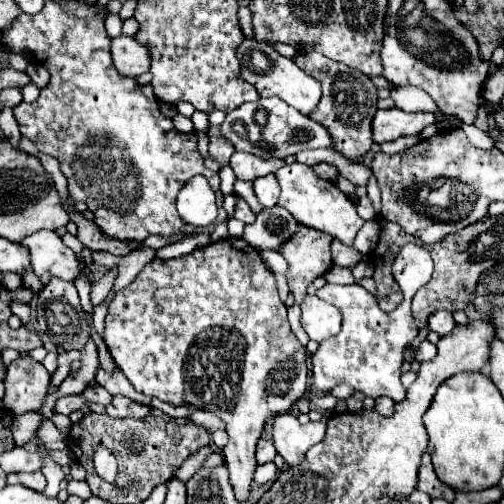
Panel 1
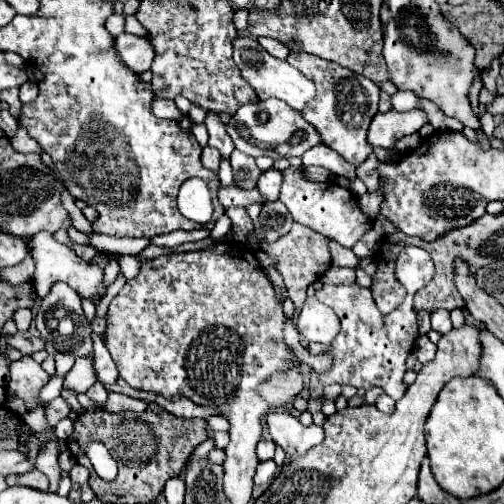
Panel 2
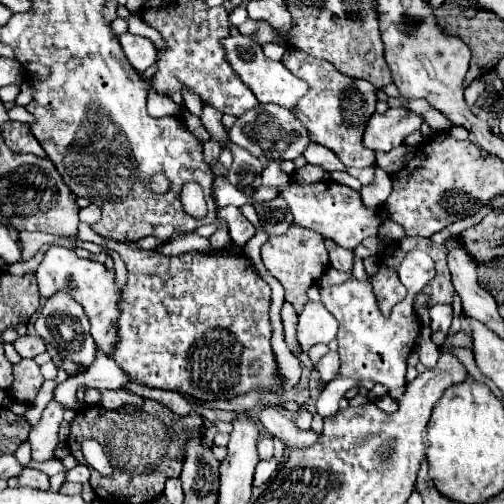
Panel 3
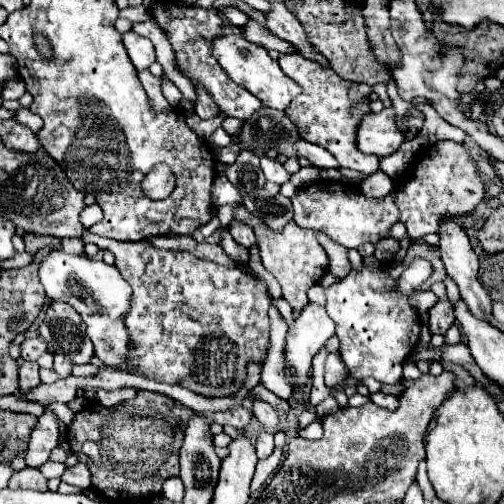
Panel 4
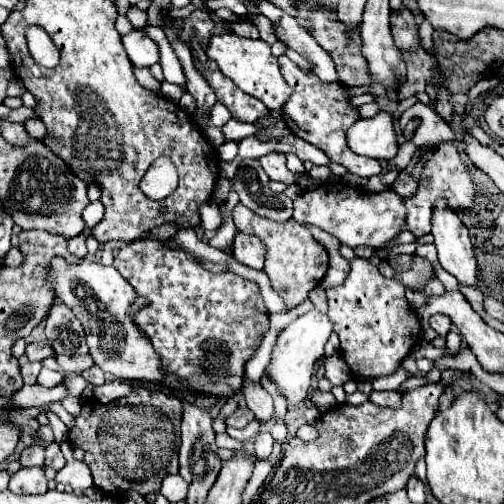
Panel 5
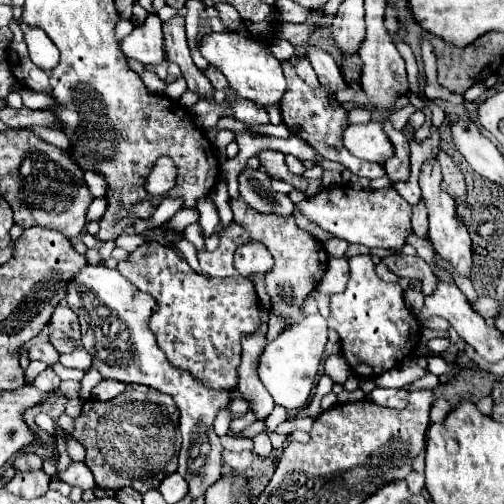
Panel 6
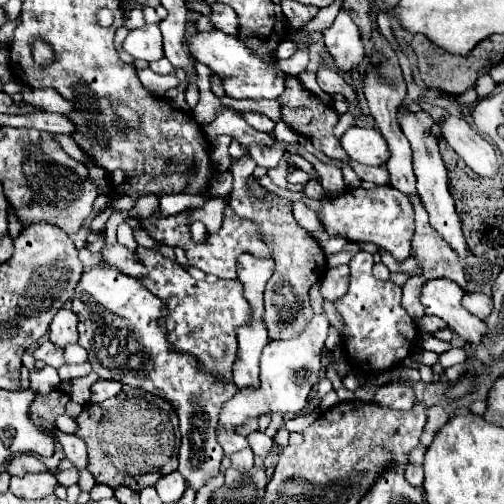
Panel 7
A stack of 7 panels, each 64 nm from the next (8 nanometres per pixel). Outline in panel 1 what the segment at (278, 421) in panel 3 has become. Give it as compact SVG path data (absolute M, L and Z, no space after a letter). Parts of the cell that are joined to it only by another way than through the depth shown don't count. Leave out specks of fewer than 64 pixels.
M278 414L272 418L272 440L280 456L288 464L300 464L308 448L324 438L328 414L322 422L308 422L302 426L296 416L292 414Z

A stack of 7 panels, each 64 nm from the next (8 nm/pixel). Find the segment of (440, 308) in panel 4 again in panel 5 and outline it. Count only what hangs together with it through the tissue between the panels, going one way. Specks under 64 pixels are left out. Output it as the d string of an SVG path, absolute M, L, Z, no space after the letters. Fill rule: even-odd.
M438 278L430 279L425 285L424 289L420 291L420 294L433 296L433 295L442 295L445 292L443 284L438 280ZM436 314L436 316L432 316L432 318L430 318L430 326L432 326L440 336L446 336L446 334L448 334L448 330L450 330L450 326L452 326L452 322L450 322L446 316Z

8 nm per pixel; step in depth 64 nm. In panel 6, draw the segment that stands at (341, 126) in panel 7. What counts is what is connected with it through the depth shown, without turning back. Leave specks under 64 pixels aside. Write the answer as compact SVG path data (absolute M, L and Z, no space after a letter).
M352 108L350 112L348 112L348 124L364 124L364 122L368 122L370 120L370 110L368 108Z

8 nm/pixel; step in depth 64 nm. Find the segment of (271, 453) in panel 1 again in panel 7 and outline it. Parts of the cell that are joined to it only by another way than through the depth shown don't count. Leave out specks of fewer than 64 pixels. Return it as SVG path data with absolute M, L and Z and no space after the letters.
M252 432L248 436L248 444L250 444L250 450L260 458L268 456L270 450L272 450L272 438L266 436L264 432Z

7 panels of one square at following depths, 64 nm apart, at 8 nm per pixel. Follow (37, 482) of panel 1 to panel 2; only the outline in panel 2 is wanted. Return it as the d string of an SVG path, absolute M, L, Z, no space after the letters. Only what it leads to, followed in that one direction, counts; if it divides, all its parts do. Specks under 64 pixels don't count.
M30 470L26 474L20 474L20 476L10 476L6 478L6 482L12 484L20 484L20 486L30 486L30 488L36 488L36 490L48 490L48 478L40 472L40 470Z

